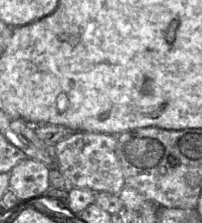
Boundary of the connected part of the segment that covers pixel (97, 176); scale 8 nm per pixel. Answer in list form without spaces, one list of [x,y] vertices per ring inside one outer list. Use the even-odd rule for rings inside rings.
[[[76,131],[55,144],[58,170],[69,187],[119,194],[125,180],[117,157],[117,135]]]

